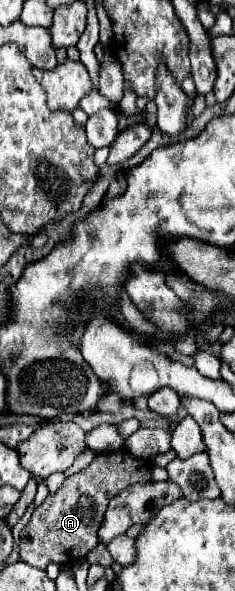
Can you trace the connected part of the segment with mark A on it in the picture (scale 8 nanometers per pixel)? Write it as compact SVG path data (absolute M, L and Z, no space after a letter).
M124 449L118 453L102 453L102 457L96 457L84 471L66 479L60 489L54 495L46 497L46 501L34 511L20 537L20 559L36 569L46 569L48 563L80 563L98 543L98 529L102 525L110 499L128 485L148 481L150 461L134 459Z

